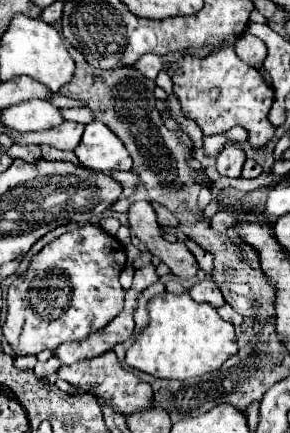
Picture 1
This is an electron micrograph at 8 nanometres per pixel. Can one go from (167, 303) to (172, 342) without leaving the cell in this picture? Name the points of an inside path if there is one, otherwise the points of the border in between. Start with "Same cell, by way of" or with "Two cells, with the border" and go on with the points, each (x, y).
Same cell, by way of (167, 323)

